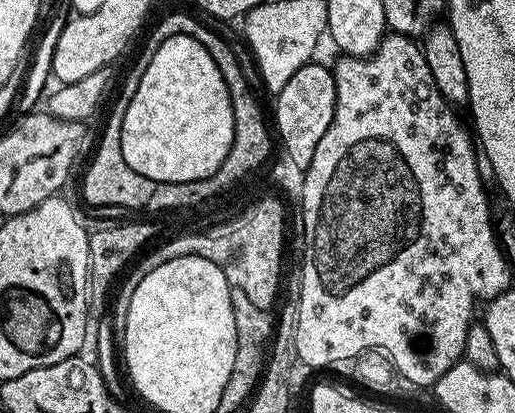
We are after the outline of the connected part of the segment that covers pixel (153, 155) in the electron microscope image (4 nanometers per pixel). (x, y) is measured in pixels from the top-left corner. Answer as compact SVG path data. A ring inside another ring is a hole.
M174 34L166 38L153 52L145 72L139 77L137 92L133 92L129 108L125 108L121 124L121 156L125 156L125 164L141 172L141 176L149 176L149 180L156 184L196 182L218 172L225 156L229 156L234 135L229 88L225 88L225 80L221 80L221 72L217 64L213 64L213 56L209 56L193 36Z

